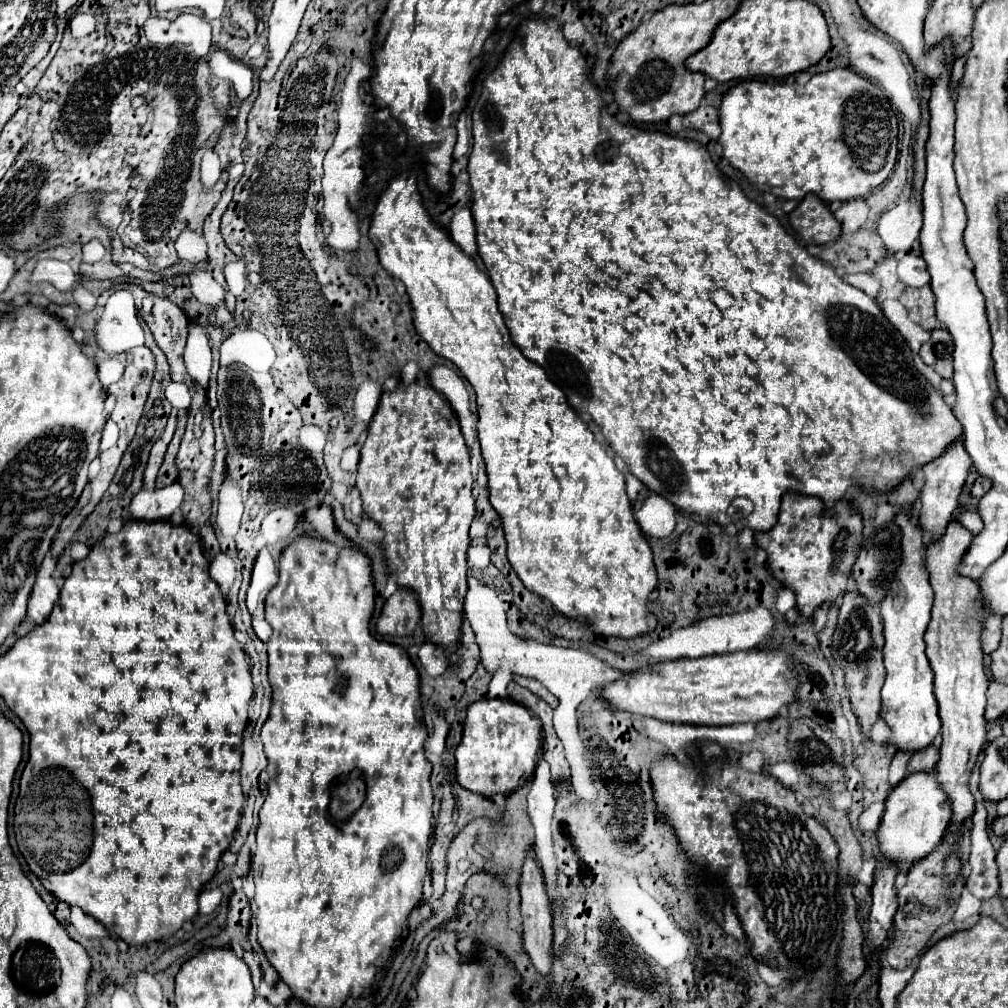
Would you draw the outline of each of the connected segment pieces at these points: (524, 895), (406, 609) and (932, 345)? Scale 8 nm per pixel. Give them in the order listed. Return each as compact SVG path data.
M529 849L523 871L521 871L521 881L519 881L519 893L521 893L521 917L523 917L523 939L525 939L525 951L531 957L535 969L539 973L549 973L551 971L551 943L553 943L553 915L551 915L551 899L547 895L547 883L543 877L543 871L539 869L539 863L535 859L535 851Z
M399 587L383 605L381 617L377 619L377 631L381 635L413 635L421 621L421 607L411 589Z
M935 329L931 333L931 339L921 347L919 355L925 361L925 365L931 365L943 379L951 379L953 377L951 353L953 353L951 333L947 333L947 329Z

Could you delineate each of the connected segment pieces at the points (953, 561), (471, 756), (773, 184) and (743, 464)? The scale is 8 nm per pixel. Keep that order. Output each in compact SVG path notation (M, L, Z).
M959 519L949 521L941 537L927 545L927 571L935 593L931 621L925 633L927 659L935 673L935 697L941 717L941 759L937 763L937 779L953 801L953 821L963 821L973 815L973 797L969 793L969 773L985 743L985 691L987 677L983 671L981 633L983 621L979 615L979 585L969 577L959 575L959 565L971 547L975 535L961 525Z
M479 699L467 707L467 717L463 723L463 737L455 751L457 783L485 797L493 793L513 793L533 775L539 747L541 747L541 721L527 707L511 699Z
M831 69L817 73L809 79L807 85L767 85L763 81L741 81L723 97L719 125L723 157L751 183L770 185L772 193L778 197L783 191L786 200L801 201L807 193L815 193L821 201L849 201L869 195L889 177L897 157L899 129L889 99L875 83L853 73L851 69Z
M527 19L519 25L511 45L507 47L507 51L503 53L501 61L497 63L497 67L485 77L483 81L483 91L481 97L473 109L473 151L469 155L469 177L471 177L471 211L473 211L473 221L475 221L475 233L477 233L477 253L483 259L483 265L489 273L489 279L497 291L497 303L499 303L499 311L505 315L505 323L507 329L511 333L513 343L521 349L521 353L535 361L537 365L541 365L547 373L547 377L559 387L563 389L569 405L581 413L589 413L593 417L593 421L601 427L605 439L611 443L611 447L615 449L615 453L619 457L623 457L623 461L629 465L631 473L643 481L651 491L657 491L659 495L663 495L667 501L671 501L677 509L685 509L685 511L695 511L697 515L701 515L703 519L713 519L721 525L731 523L733 519L727 515L729 505L737 499L737 497L745 497L753 503L753 511L745 517L735 519L733 523L737 525L737 529L743 527L751 527L755 531L767 531L771 529L778 520L779 508L781 504L781 495L785 491L795 491L795 493L803 493L803 495L817 495L823 499L825 507L833 507L835 501L843 499L845 491L847 491L847 477L851 477L851 481L857 481L863 487L871 487L877 491L889 491L893 489L899 481L903 481L907 475L911 475L911 467L913 465L925 465L929 461L933 461L935 457L939 457L945 447L957 439L963 431L959 421L955 419L955 415L951 413L951 409L945 405L943 397L929 385L929 381L925 377L921 377L913 365L913 357L911 357L911 349L905 343L905 339L889 325L889 321L885 319L885 315L881 313L881 309L877 307L877 303L867 297L861 289L845 283L831 265L825 265L823 261L819 261L817 257L811 257L789 233L785 233L785 229L779 225L779 221L769 215L767 211L763 211L755 201L747 199L745 193L741 191L741 187L725 177L715 163L711 161L709 151L705 149L705 145L701 145L695 139L681 139L681 137L673 137L669 133L663 131L641 131L637 127L627 127L623 123L617 121L615 115L607 113L607 103L603 101L603 91L593 83L591 77L591 65L587 61L587 55L581 51L581 47L571 45L565 37L563 37L563 27L557 19Z

